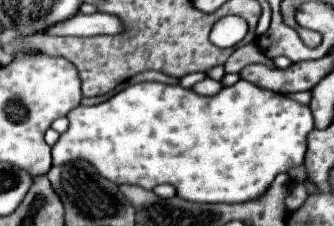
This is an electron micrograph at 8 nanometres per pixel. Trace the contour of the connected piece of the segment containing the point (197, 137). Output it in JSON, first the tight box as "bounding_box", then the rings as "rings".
{"bounding_box":[51,80,315,204],"rings":[[[239,80],[237,84],[223,88],[221,92],[217,92],[217,96],[199,96],[193,90],[187,90],[179,84],[177,86],[159,84],[159,82],[133,84],[133,86],[127,86],[125,90],[117,92],[115,96],[111,96],[107,102],[103,102],[99,106],[77,106],[75,110],[71,110],[67,114],[67,118],[71,122],[69,130],[59,136],[57,144],[51,150],[53,166],[65,164],[69,160],[87,160],[89,164],[93,164],[97,168],[97,172],[101,172],[101,176],[105,176],[107,180],[113,180],[115,184],[135,184],[135,186],[141,186],[145,190],[153,190],[159,184],[173,184],[175,190],[177,190],[177,196],[181,196],[183,200],[189,200],[189,202],[229,202],[229,204],[259,198],[269,188],[269,184],[273,182],[273,178],[277,174],[289,172],[291,168],[301,166],[305,152],[307,152],[307,134],[315,128],[313,126],[313,114],[311,114],[309,106],[297,104],[293,98],[289,98],[285,94],[275,94],[271,90],[257,88],[255,84],[249,84],[247,80]]]}

